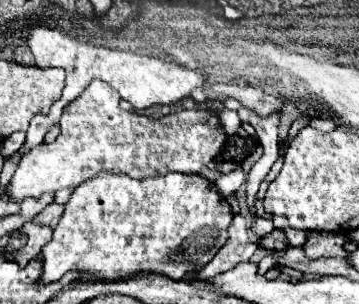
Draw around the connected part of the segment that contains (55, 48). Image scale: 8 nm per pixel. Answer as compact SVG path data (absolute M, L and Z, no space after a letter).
M34 27L30 37L28 37L28 47L30 47L30 51L36 59L36 67L40 67L40 69L60 67L60 69L64 69L66 71L66 85L64 85L64 91L62 91L60 99L56 99L50 105L48 113L36 113L36 117L32 117L32 125L28 127L28 133L26 133L26 143L18 149L20 155L26 155L28 151L32 151L36 145L42 143L46 131L60 123L60 115L62 115L64 105L70 103L72 99L76 99L88 87L88 83L94 81L94 79L102 79L110 87L114 87L120 93L120 97L126 99L134 109L146 109L150 105L172 105L172 103L182 101L184 97L190 97L194 89L204 89L206 93L212 93L218 99L232 97L242 107L252 109L260 117L268 117L272 113L282 113L284 111L282 101L278 101L274 95L264 93L256 85L244 85L242 87L242 85L236 85L236 83L210 81L198 69L188 69L188 67L182 67L178 63L168 63L168 61L158 59L158 57L144 57L144 55L136 55L136 53L112 51L112 49L80 43L80 41L68 37L68 35L62 35L56 29Z

